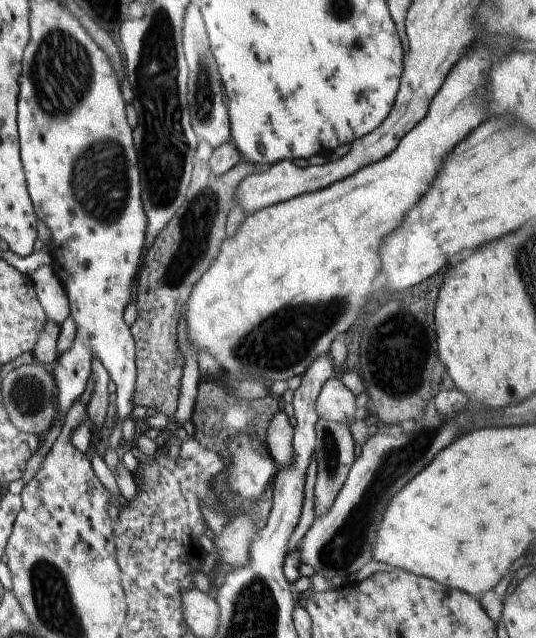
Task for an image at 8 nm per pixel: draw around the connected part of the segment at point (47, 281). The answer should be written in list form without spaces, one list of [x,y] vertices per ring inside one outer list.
[[[42,265],[29,276],[33,283],[38,302],[44,313],[50,319],[54,319],[56,325],[68,319],[70,314],[69,300],[63,284],[51,266]]]

